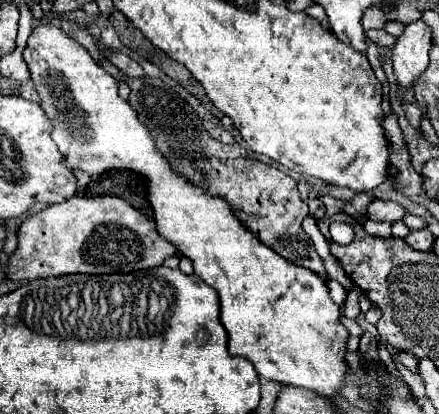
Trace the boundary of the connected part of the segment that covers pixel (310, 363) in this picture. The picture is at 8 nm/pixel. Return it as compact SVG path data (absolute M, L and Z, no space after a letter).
M40 22L34 34L28 38L24 62L28 64L30 78L40 94L40 106L54 126L52 140L62 152L62 164L66 168L72 172L86 172L94 178L104 172L120 170L144 180L146 200L154 210L158 234L176 246L176 254L190 258L194 274L218 292L220 322L228 332L228 352L232 356L248 356L260 376L280 384L312 388L324 396L332 396L336 390L340 390L342 380L348 374L348 364L344 362L348 332L340 324L342 312L340 306L330 298L326 282L314 272L284 260L272 248L262 244L234 216L232 206L224 198L212 196L202 186L178 174L156 150L156 144L148 128L138 120L136 110L118 96L118 82L104 68L100 68L88 50L74 42L66 32L48 22Z

